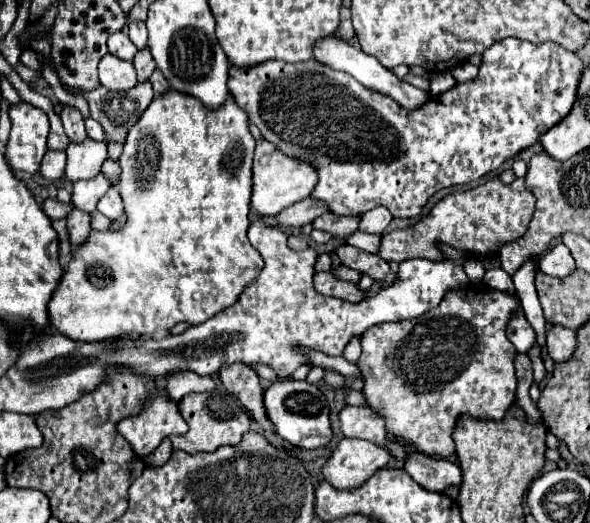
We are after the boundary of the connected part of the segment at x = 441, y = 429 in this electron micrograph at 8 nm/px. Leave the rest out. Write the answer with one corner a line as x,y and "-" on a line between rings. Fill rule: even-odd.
467,285
467,289
451,289
451,293
447,293
431,313
423,313
423,317
399,323
377,323
367,329
361,335
363,353
357,365
365,381
363,393
367,405
385,419
387,431
405,441
413,441
423,453
447,459
455,455
451,435
461,415
501,421
515,403
517,377
513,361
517,351
507,339
507,321
511,321
519,305
517,295

